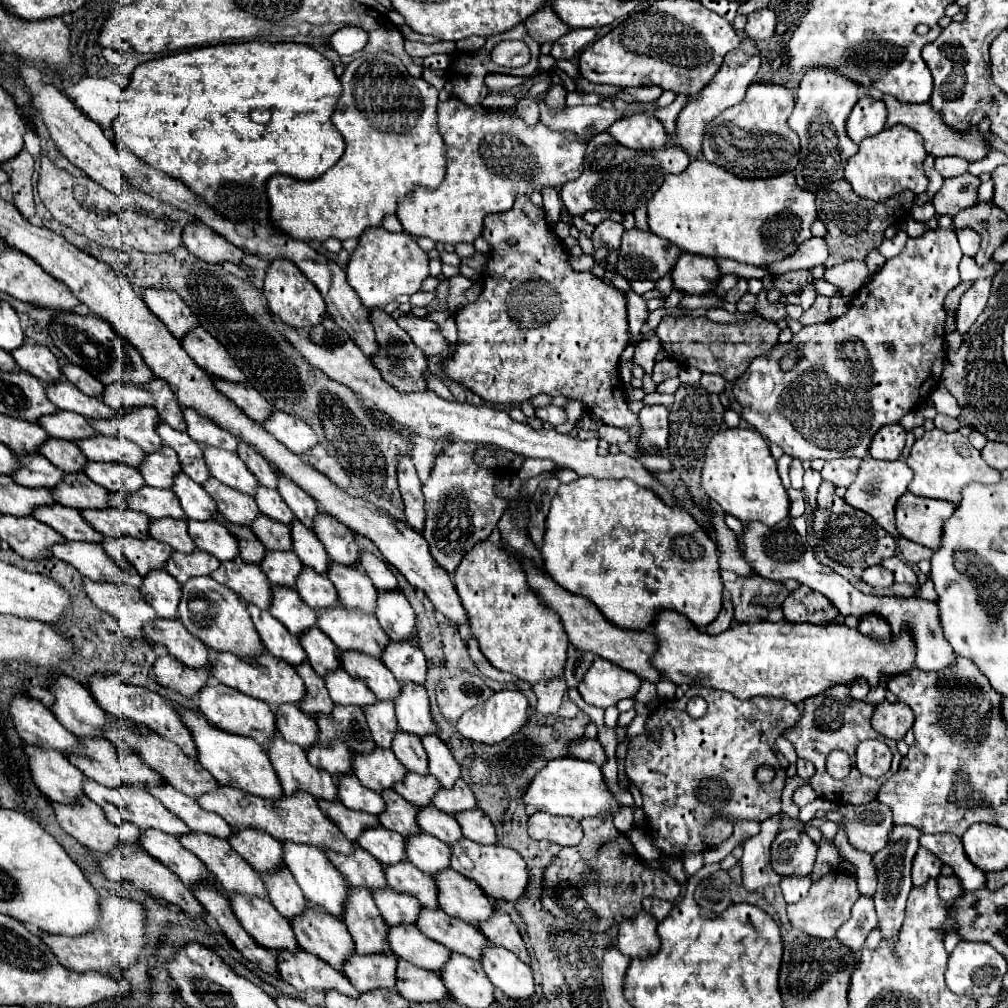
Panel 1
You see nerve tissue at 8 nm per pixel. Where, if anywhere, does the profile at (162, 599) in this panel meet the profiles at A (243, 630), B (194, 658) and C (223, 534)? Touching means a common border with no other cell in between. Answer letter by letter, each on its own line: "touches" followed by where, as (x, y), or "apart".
A: touches (179, 601)
B: touches (167, 618)
C: apart

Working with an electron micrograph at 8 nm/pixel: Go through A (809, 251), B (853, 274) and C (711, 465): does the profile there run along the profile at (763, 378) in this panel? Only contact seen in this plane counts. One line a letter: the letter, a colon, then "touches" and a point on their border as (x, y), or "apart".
A: apart
B: touches (861, 287)
C: touches (759, 433)

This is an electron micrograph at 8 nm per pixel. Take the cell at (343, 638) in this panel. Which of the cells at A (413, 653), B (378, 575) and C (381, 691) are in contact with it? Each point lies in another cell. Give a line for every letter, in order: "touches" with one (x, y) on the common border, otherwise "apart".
A: touches (383, 649)
B: apart
C: touches (361, 651)

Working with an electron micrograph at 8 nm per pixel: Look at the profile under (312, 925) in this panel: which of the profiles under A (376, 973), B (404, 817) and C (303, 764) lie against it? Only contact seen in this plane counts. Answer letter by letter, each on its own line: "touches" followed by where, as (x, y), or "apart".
A: touches (347, 959)
B: apart
C: apart

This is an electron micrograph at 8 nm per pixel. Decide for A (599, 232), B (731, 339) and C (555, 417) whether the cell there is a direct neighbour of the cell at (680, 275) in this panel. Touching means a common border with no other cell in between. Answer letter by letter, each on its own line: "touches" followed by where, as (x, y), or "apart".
A: apart
B: apart
C: apart

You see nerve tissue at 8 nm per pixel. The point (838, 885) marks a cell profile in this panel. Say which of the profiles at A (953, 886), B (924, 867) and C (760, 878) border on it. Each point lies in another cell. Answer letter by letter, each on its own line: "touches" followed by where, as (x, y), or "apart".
A: apart
B: apart
C: apart

